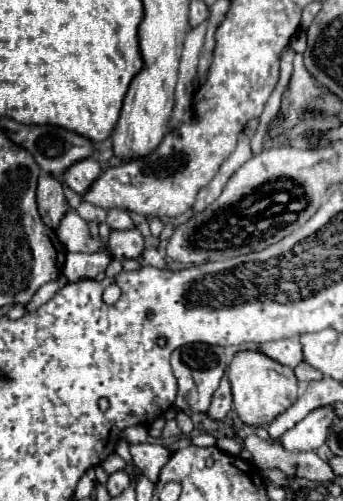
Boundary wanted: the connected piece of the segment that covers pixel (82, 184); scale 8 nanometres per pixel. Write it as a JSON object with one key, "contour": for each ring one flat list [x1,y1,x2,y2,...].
{"contour":[[88,157,86,161,74,163,74,165,64,173,62,179,64,179,64,183,66,183,74,193,84,195,84,193,90,189,90,185,100,177,100,173,102,173,100,165,98,165,92,157]]}

